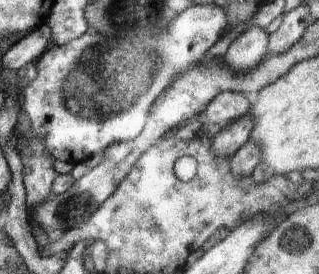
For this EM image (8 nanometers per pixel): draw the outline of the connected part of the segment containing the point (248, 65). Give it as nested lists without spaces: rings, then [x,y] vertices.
[[[257,25],[236,37],[223,54],[224,65],[236,73],[248,73],[267,57],[268,33]]]

